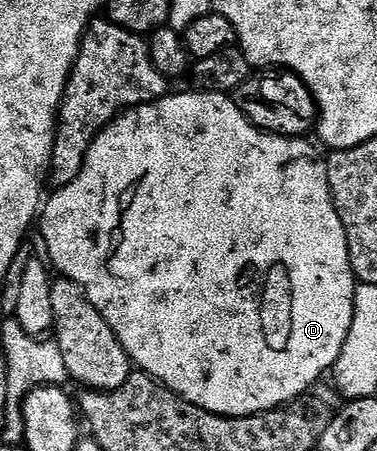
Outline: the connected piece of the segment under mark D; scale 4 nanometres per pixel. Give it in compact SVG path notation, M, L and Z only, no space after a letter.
M167 93L165 98L159 98L157 102L148 102L135 109L126 111L125 114L119 114L113 122L107 124L98 133L92 148L88 150L88 156L84 160L84 168L80 168L80 176L76 176L76 180L72 180L72 184L55 189L53 191L55 194L51 198L49 195L45 199L44 209L40 214L40 226L42 222L42 238L46 241L46 250L50 253L51 259L49 258L49 261L52 263L53 269L55 271L58 269L57 273L61 277L72 280L76 284L80 284L80 288L84 288L84 292L88 296L88 300L92 300L96 312L100 312L100 316L104 316L104 320L108 320L108 324L112 328L112 332L116 332L124 352L141 373L149 374L157 382L163 382L169 390L176 392L184 400L188 400L208 412L223 414L225 418L247 418L249 414L262 414L266 410L274 410L277 406L284 406L301 399L321 379L318 377L325 370L326 373L333 371L336 360L340 356L340 352L344 348L344 342L348 340L348 334L352 328L356 279L354 269L350 266L348 236L344 232L344 224L340 220L332 200L326 163L321 157L318 159L317 152L306 143L307 139L305 137L285 138L283 134L268 134L266 131L258 129L240 112L240 108L234 103L233 97L229 94L193 93Z

